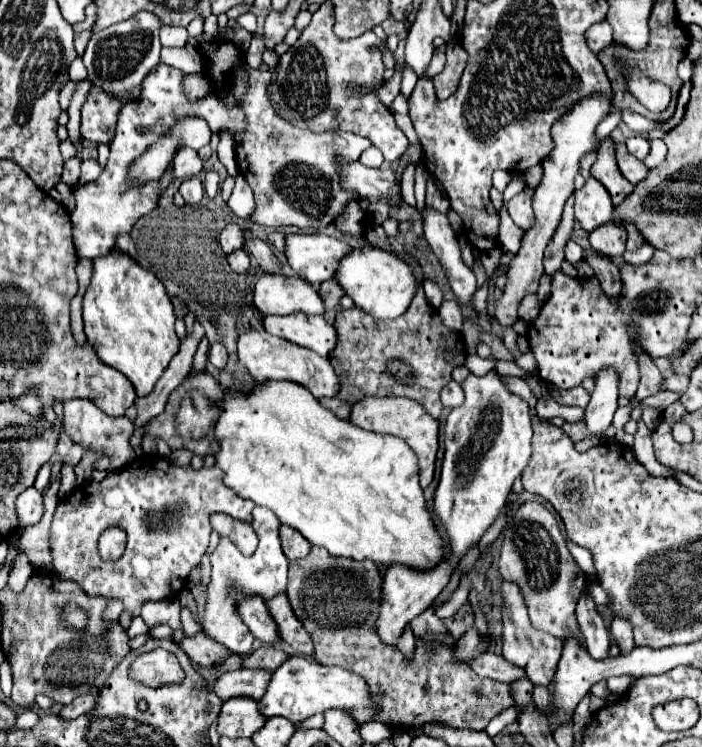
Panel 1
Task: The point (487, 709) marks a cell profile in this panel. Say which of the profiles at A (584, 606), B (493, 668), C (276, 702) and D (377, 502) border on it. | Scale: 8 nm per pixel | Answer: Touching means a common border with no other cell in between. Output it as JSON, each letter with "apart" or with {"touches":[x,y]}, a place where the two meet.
{"A":"apart","B":{"touches":[483,676]},"C":{"touches":[354,674]},"D":{"touches":[345,557]}}

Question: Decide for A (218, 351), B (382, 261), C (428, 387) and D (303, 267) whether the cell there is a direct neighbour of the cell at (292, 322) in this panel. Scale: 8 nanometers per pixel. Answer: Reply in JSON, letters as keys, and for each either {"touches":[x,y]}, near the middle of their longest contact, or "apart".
{"A":"apart","B":"apart","C":{"touches":[335,340]},"D":"apart"}

